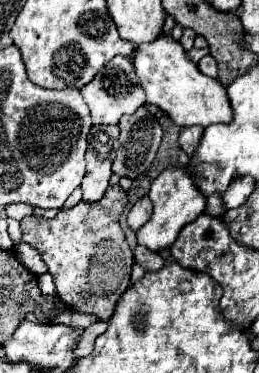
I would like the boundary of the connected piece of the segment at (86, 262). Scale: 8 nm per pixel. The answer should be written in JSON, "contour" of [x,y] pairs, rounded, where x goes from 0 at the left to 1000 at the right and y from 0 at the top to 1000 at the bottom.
{"contour":[[[421,496],[405,528],[359,550],[305,539],[274,560],[236,560],[205,587],[112,576],[81,592],[89,646],[112,651],[205,737],[220,791],[290,834],[351,839],[413,861],[459,796],[498,769],[514,673],[483,651],[483,630],[452,582],[490,550],[490,517],[459,496]]]}

